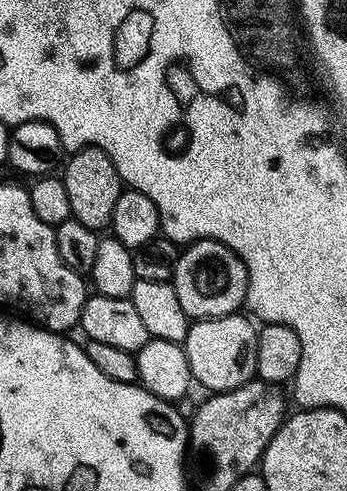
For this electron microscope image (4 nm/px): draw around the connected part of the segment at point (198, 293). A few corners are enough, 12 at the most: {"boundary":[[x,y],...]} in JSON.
{"boundary":[[206,239],[178,256],[186,315],[238,312],[249,276],[231,247]]}

